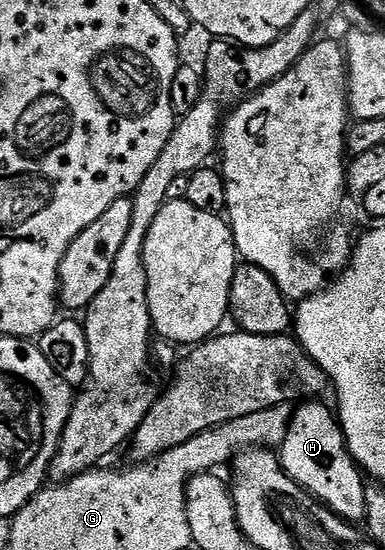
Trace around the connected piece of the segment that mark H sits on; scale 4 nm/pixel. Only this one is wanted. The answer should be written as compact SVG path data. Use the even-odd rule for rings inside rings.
M306 402L293 409L288 434L280 449L282 468L306 492L335 512L342 520L362 522L366 519L366 486L364 473L346 445L338 417L322 402Z

